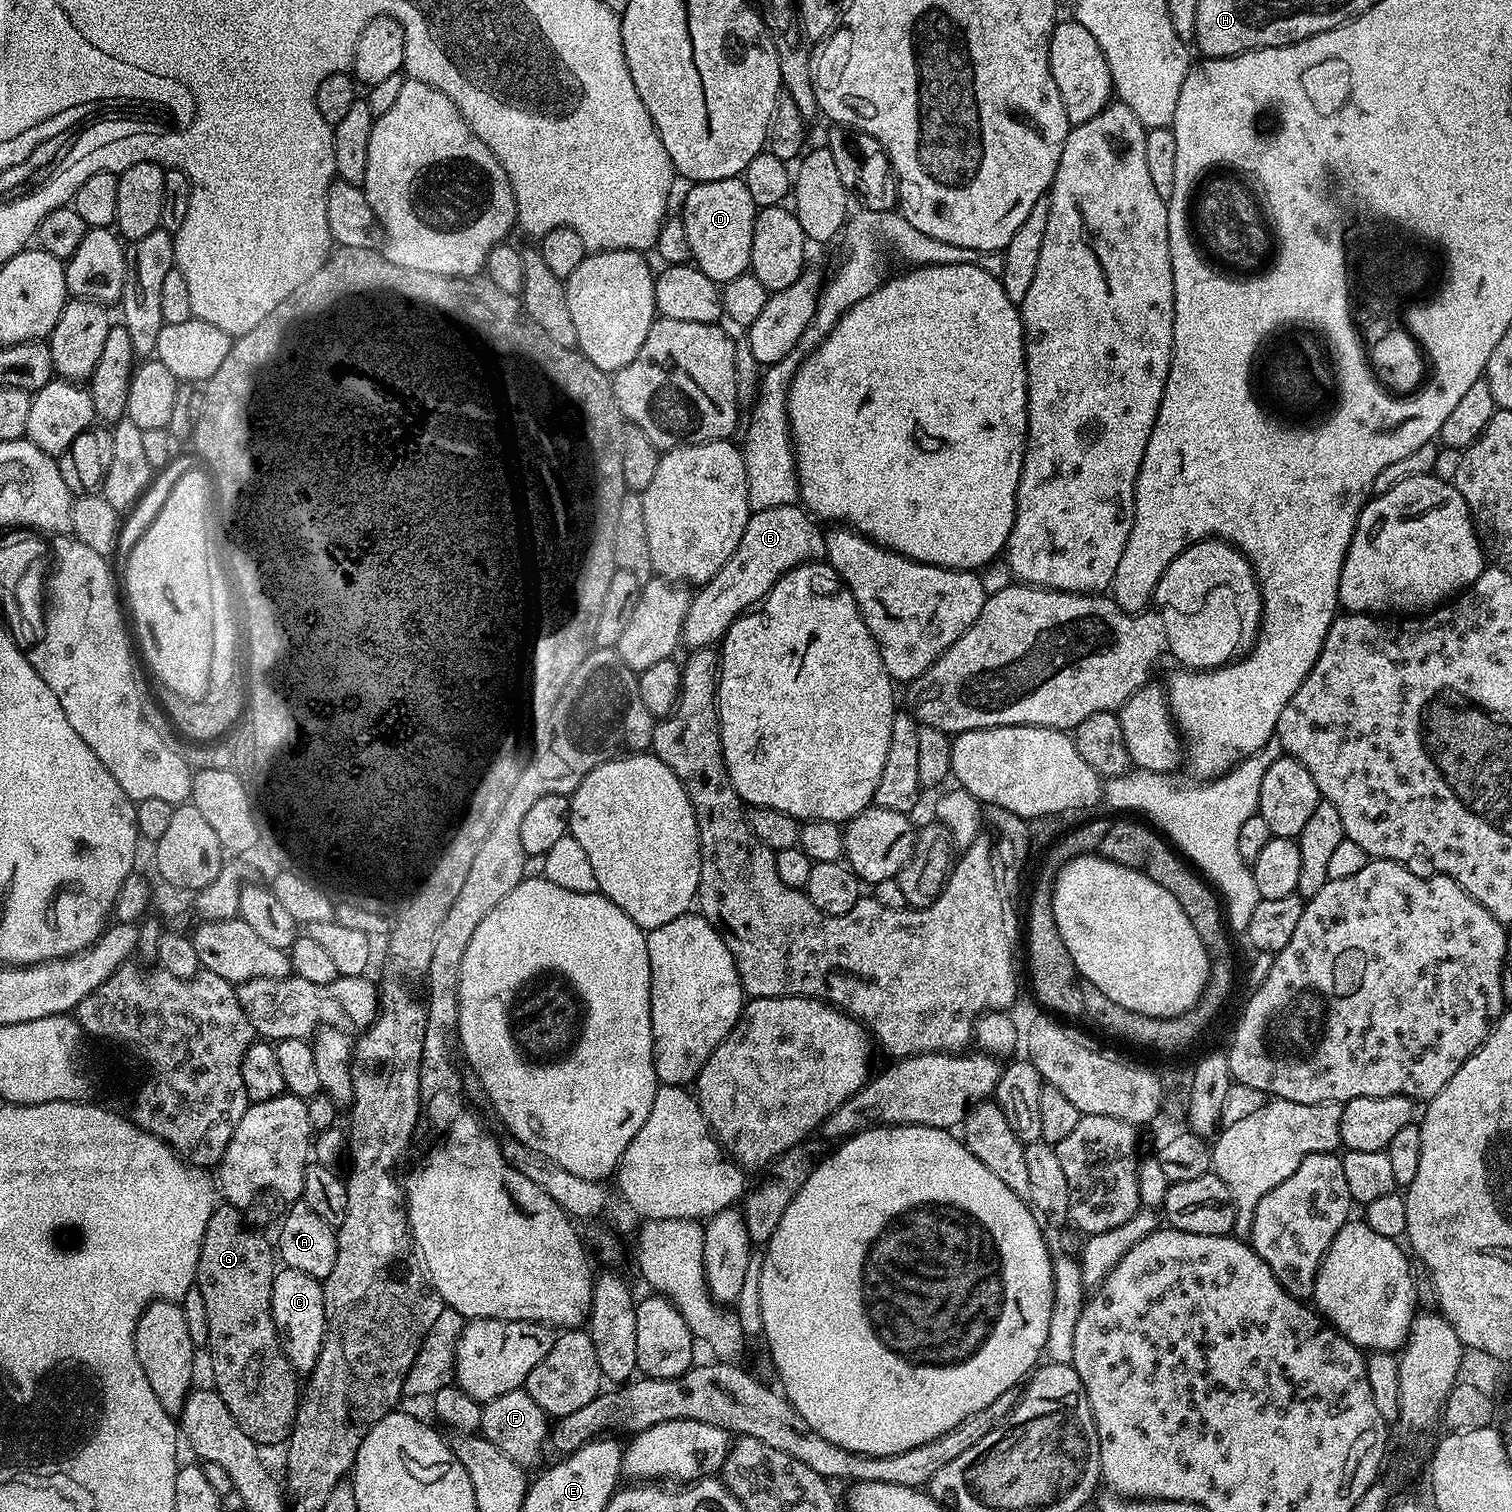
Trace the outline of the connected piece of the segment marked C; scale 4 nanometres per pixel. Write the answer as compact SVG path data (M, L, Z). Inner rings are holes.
M281 1267L272 1283L272 1317L284 1353L297 1373L307 1374L316 1365L324 1341L324 1285L302 1270Z

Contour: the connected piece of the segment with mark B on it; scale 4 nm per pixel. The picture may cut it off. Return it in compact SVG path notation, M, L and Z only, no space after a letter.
M787 504L786 506L774 506L774 510L762 510L761 512L752 512L746 522L746 530L734 550L734 554L714 574L714 578L699 589L700 592L691 597L688 601L688 613L684 619L684 630L682 633L682 644L688 650L708 650L713 646L719 645L724 639L724 635L730 630L730 626L745 612L755 609L757 605L767 596L769 590L773 588L792 568L799 564L816 562L825 555L824 537L825 533L820 532L821 525L803 507L796 504Z

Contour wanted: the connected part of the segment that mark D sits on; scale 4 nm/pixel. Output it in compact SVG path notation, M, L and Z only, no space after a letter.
M735 176L714 182L696 182L689 188L692 189L684 196L682 219L686 226L686 242L690 242L691 263L716 285L723 286L749 271L752 262L752 235L758 211L756 203L750 198L750 190L746 190L743 179Z

